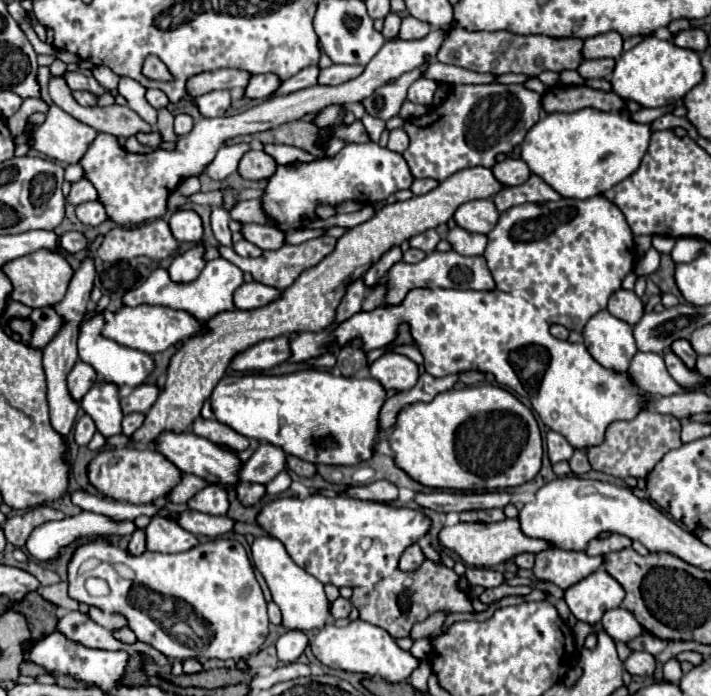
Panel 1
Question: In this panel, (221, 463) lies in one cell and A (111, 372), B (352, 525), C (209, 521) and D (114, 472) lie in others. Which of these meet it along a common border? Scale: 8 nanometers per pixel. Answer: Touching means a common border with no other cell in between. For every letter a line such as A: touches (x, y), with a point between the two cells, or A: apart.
A: apart
B: apart
C: apart
D: touches (167, 459)

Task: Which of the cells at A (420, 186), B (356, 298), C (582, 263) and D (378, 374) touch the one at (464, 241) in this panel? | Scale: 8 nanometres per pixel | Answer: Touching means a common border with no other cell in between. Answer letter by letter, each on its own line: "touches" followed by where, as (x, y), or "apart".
A: apart
B: apart
C: touches (486, 244)
D: apart

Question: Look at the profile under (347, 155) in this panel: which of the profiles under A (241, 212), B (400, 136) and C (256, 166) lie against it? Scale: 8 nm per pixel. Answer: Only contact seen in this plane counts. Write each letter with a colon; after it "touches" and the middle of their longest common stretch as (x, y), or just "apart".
A: touches (265, 212)
B: touches (394, 151)
C: touches (272, 173)

